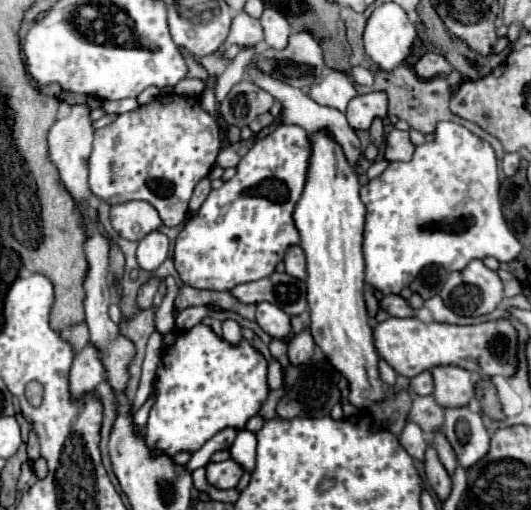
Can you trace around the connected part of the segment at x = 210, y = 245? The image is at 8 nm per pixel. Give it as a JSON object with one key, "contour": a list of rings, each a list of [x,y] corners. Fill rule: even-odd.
{"contour":[[[281,125],[251,147],[237,165],[237,175],[209,193],[207,201],[187,219],[177,237],[173,261],[185,285],[229,291],[237,285],[269,277],[275,271],[287,247],[299,243],[291,215],[305,187],[309,155],[307,131],[295,125]]]}

